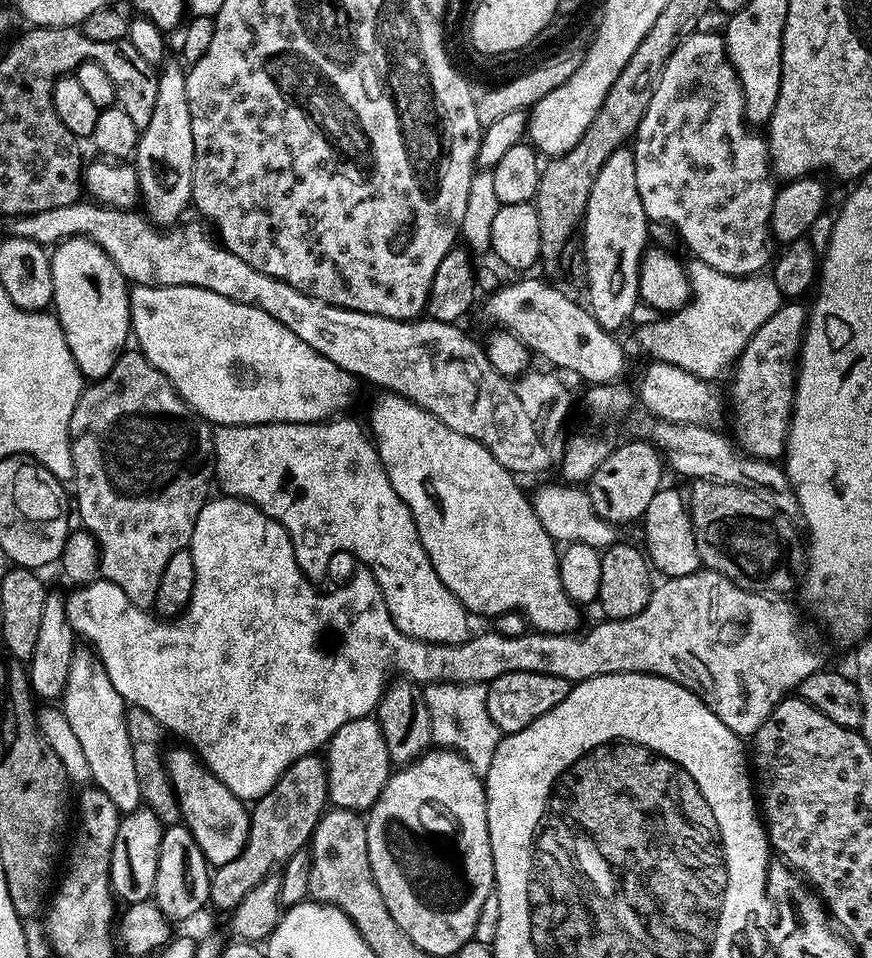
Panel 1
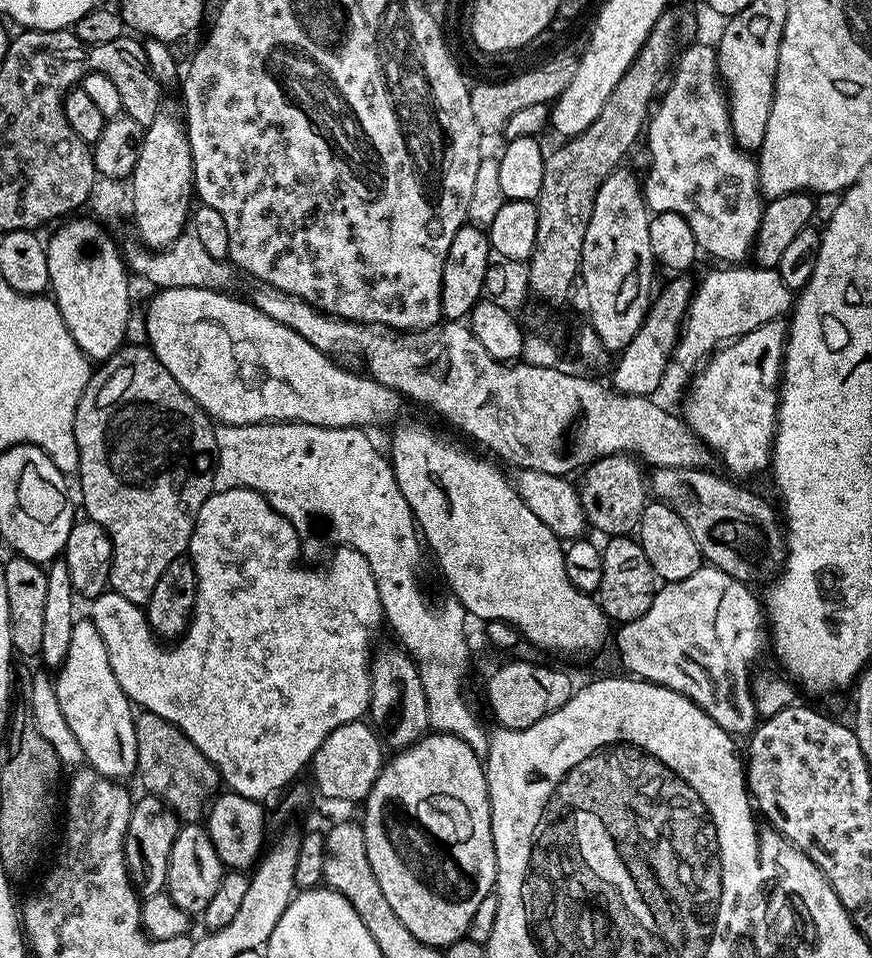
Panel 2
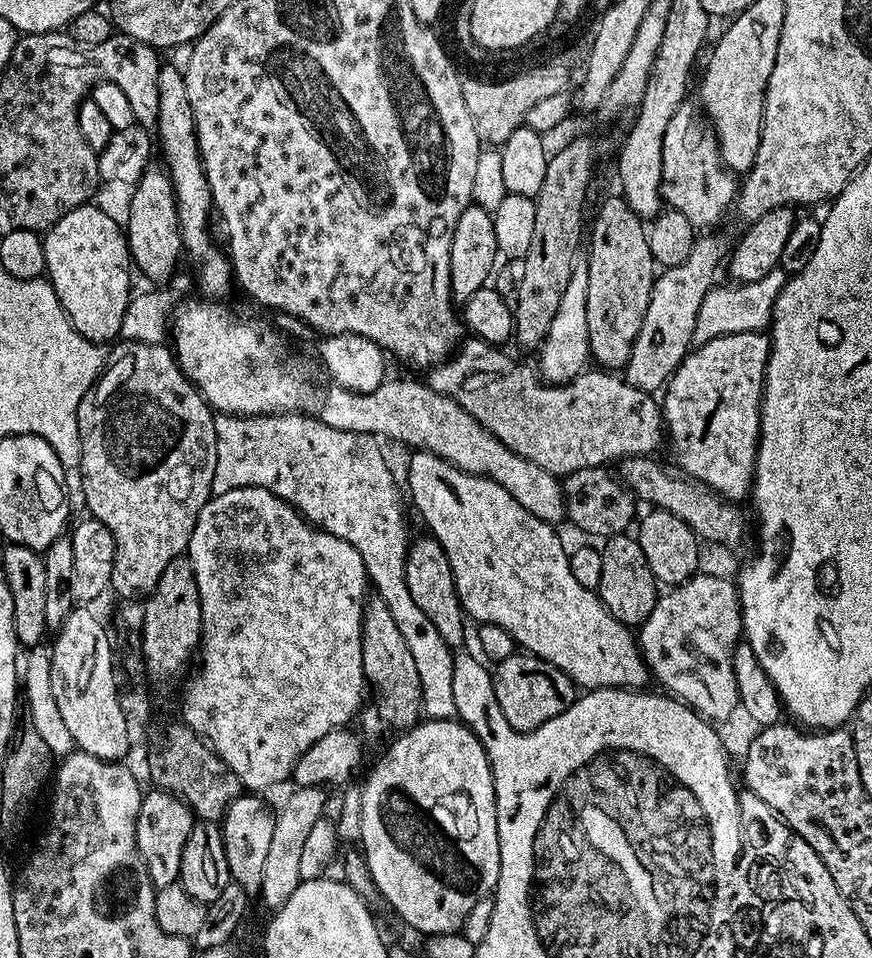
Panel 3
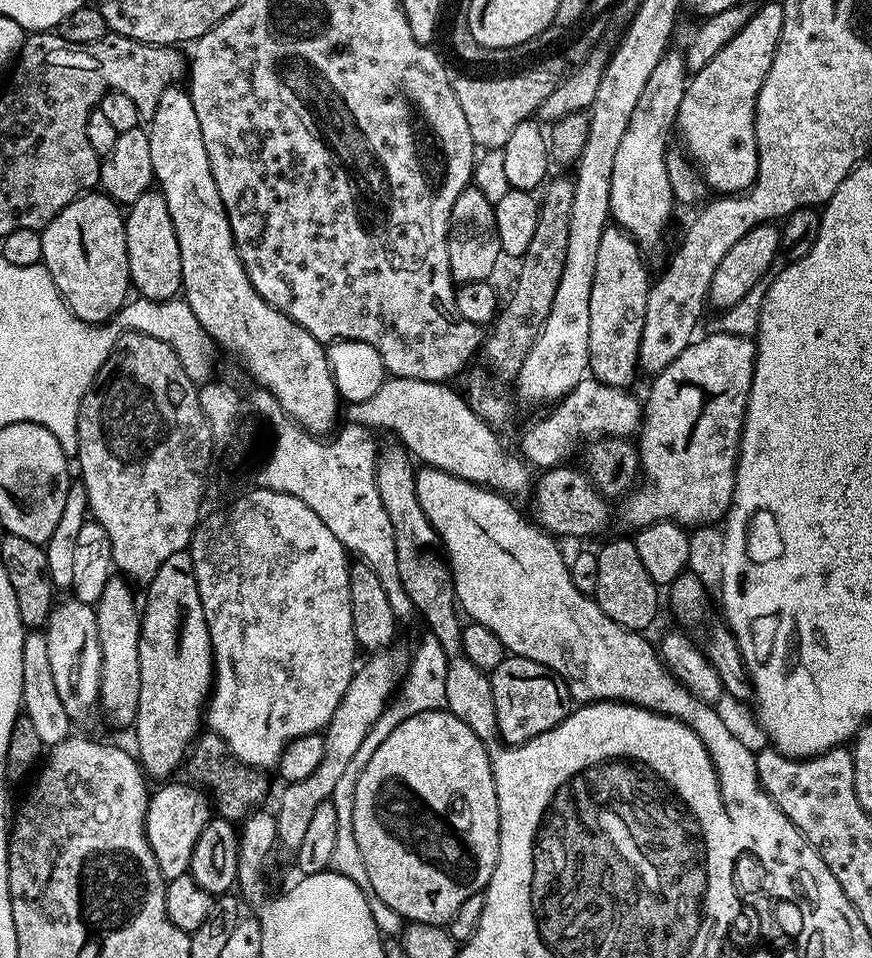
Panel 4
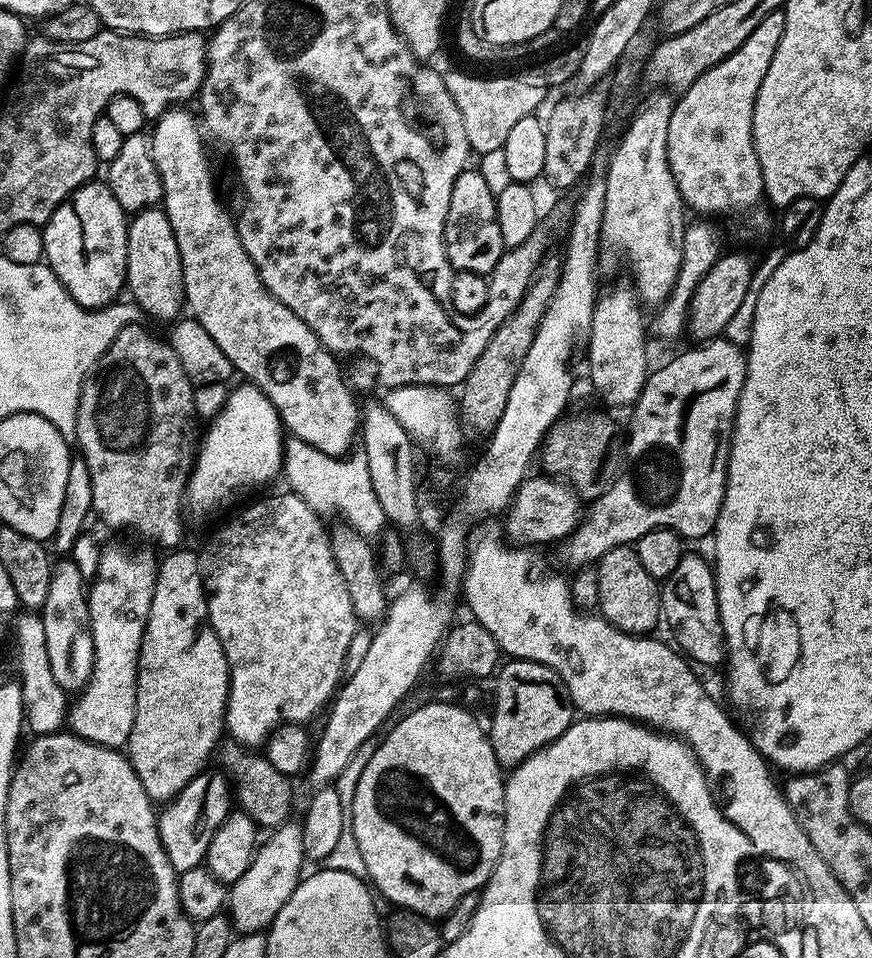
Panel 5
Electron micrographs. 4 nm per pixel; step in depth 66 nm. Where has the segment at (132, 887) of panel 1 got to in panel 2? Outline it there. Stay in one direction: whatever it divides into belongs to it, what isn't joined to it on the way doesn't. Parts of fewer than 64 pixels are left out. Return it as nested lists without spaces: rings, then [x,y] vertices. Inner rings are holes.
[[[144,794],[141,797],[141,800],[137,799],[132,806],[130,826],[126,830],[126,838],[124,839],[124,857],[128,863],[128,875],[137,893],[141,897],[147,898],[161,895],[165,891],[168,883],[168,867],[172,861],[174,838],[180,832],[182,824],[176,813],[171,808],[165,808],[164,803],[156,796]]]

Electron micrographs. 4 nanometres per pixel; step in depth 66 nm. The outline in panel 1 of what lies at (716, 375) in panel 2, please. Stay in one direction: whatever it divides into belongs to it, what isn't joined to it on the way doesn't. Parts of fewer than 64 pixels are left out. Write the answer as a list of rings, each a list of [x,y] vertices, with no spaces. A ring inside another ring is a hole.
[[[784,302],[779,310],[762,326],[754,338],[746,342],[742,354],[736,357],[731,369],[732,396],[730,392],[730,416],[736,419],[734,440],[750,456],[763,460],[779,461],[788,443],[788,423],[792,421],[792,397],[796,391],[796,370],[800,359],[800,343],[804,340],[804,326],[808,323],[809,309],[800,302]]]

